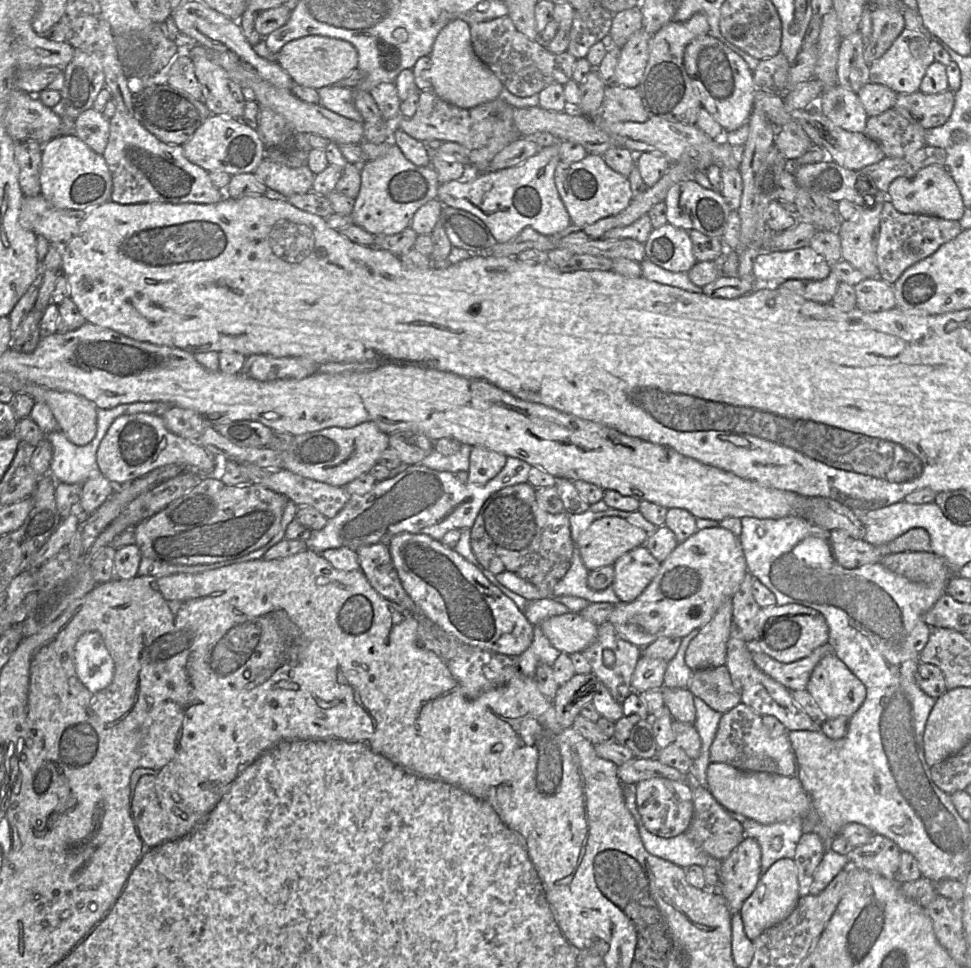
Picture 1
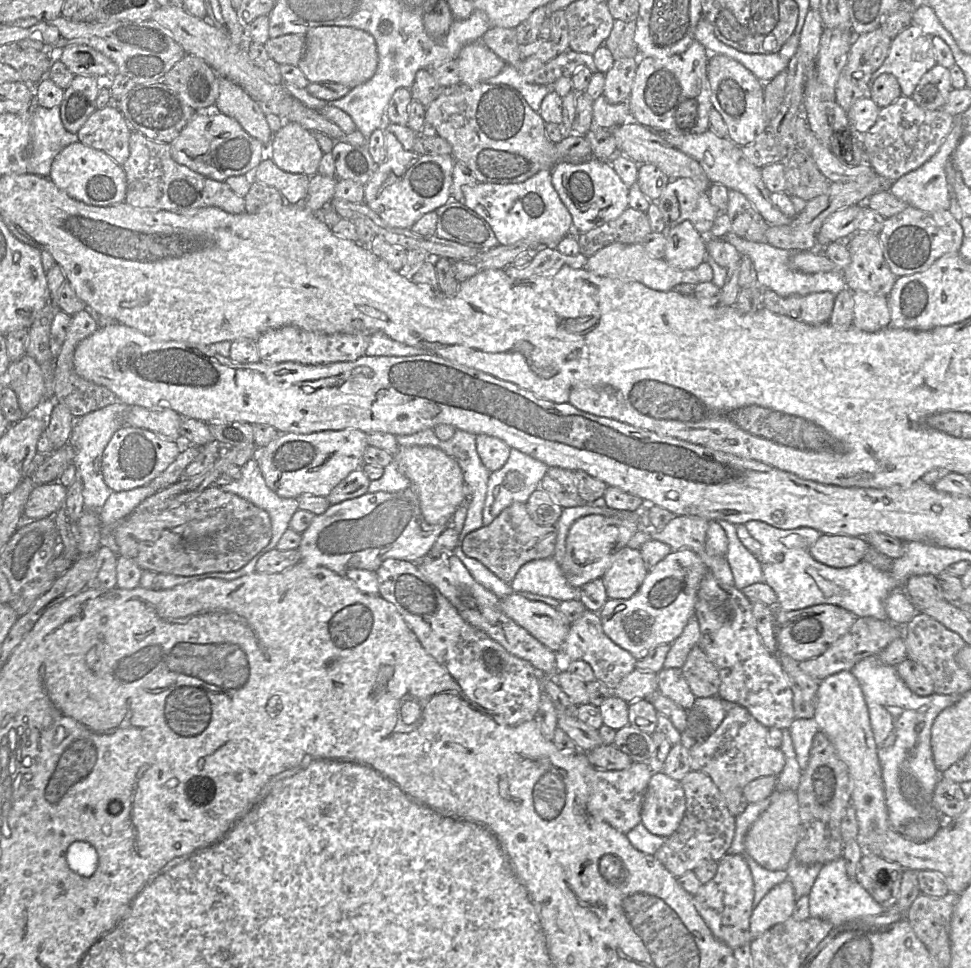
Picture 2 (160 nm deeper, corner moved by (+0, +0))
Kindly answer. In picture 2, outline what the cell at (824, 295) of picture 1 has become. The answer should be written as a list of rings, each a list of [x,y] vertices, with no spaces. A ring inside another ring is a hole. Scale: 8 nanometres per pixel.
[[[763,289],[762,296],[763,307],[811,325],[829,322],[836,297],[829,291],[780,296],[771,289]]]

